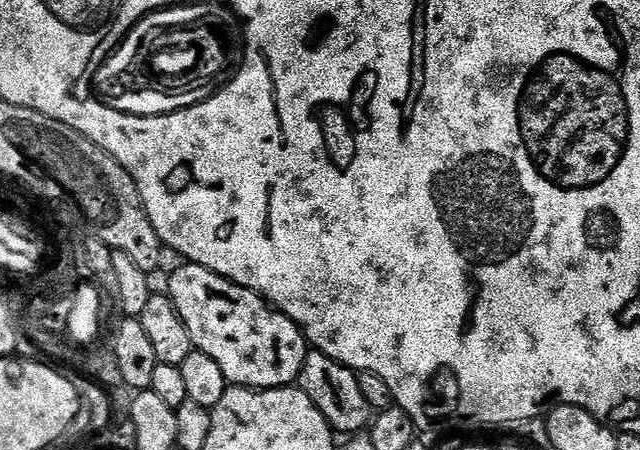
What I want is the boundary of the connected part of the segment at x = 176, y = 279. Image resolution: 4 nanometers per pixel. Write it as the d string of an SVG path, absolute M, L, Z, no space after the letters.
M200 264L181 265L168 280L167 295L171 296L182 322L186 322L193 345L222 366L229 385L257 390L295 385L310 351L300 327L249 288L238 286Z

